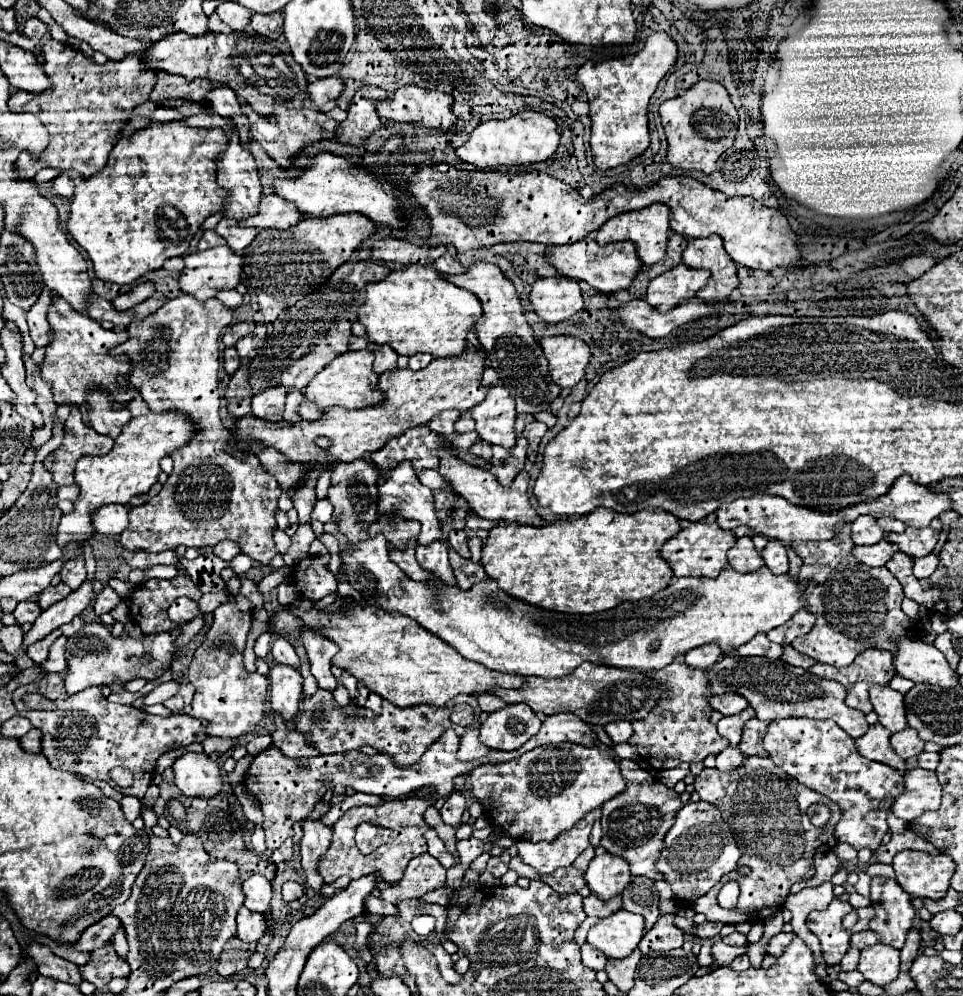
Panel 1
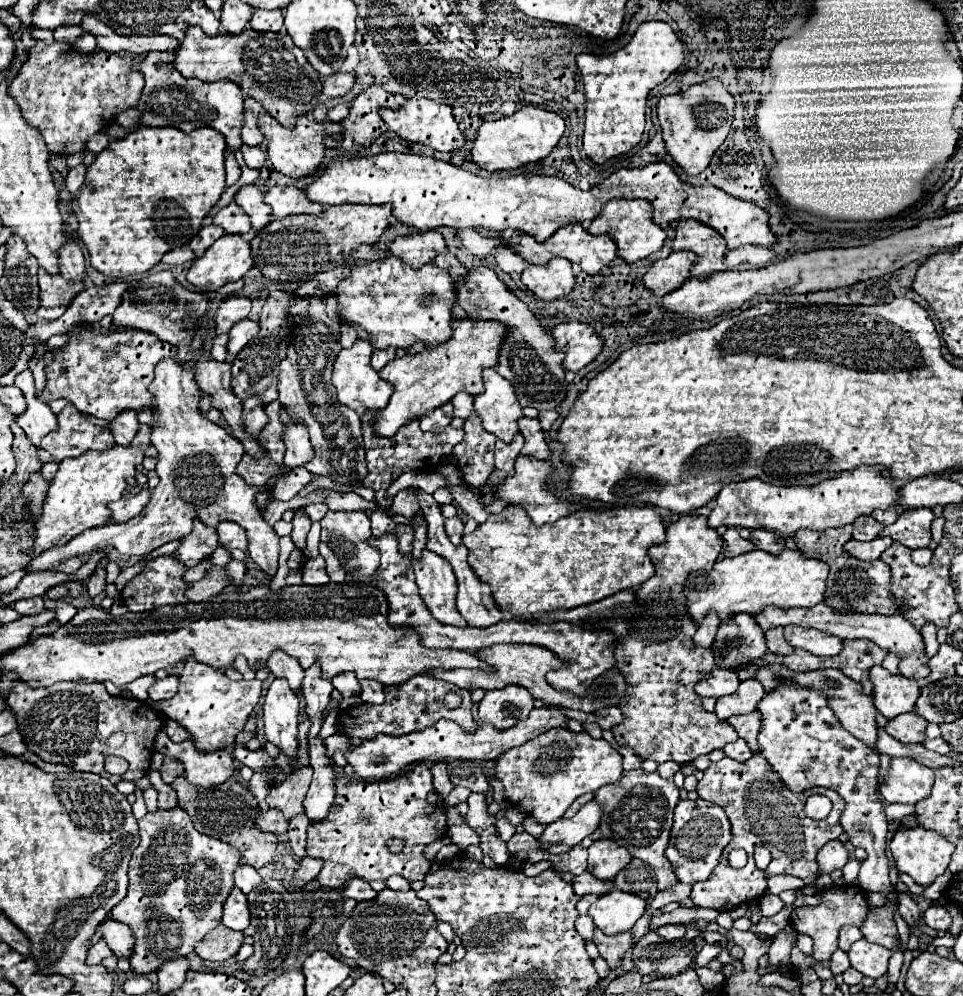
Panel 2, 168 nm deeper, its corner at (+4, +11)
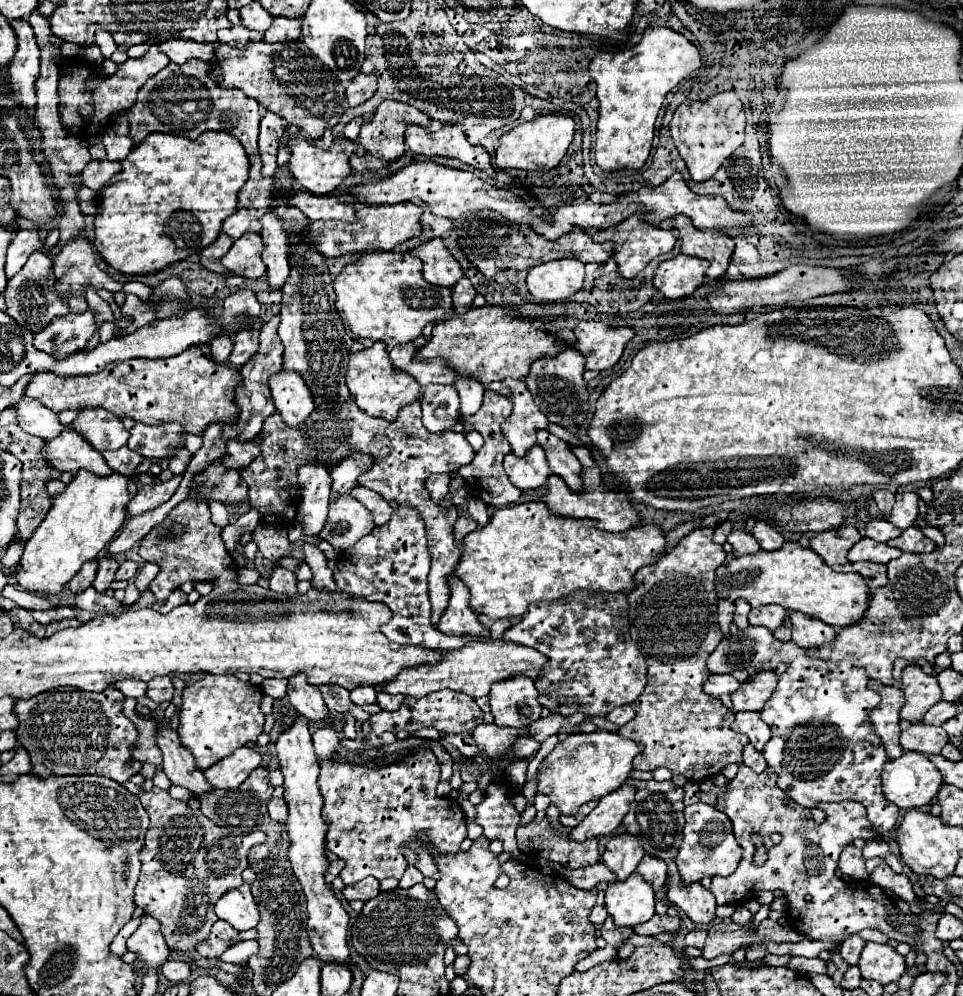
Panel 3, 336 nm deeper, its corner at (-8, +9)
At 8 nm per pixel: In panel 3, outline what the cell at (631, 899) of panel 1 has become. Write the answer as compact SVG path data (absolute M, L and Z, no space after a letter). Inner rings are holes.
M645 854L643 860L637 866L637 872L643 874L643 878L657 890L657 888L663 888L663 884L665 884L667 864L663 860L659 860L659 858L653 858L653 856Z

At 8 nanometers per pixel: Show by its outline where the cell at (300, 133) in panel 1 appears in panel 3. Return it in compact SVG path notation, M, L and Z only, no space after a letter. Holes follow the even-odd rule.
M293 138L289 142L289 148L291 148L291 158L289 158L287 168L291 170L295 180L315 196L327 196L343 184L343 180L351 174L351 166L349 166L351 154L357 154L357 156L367 154L367 152L363 152L363 146L359 142L351 142L351 140L333 142L333 146L329 150L321 150L313 144L309 144L305 138Z

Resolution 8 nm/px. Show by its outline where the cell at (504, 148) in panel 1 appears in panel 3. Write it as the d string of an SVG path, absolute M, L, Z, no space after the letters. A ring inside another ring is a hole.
M561 114L537 116L535 120L523 122L501 136L499 148L495 152L495 164L499 170L519 168L519 170L549 172L565 156L571 140L573 140L573 132L575 132L575 122L569 116L561 116Z

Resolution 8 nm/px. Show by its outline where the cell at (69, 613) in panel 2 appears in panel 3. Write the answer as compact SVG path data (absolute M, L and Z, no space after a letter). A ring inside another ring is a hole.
M5 586L1 590L1 596L17 602L21 608L25 610L47 610L51 608L51 602L43 596L37 596L37 594L31 594L27 590L19 590L19 588L13 588L13 586Z

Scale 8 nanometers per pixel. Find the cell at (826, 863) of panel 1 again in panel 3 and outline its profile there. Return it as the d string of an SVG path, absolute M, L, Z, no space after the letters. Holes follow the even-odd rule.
M853 844L843 848L841 858L839 858L839 868L841 868L843 874L847 874L855 880L865 880L869 876L867 870L865 870L865 858L863 858L861 850L855 848Z

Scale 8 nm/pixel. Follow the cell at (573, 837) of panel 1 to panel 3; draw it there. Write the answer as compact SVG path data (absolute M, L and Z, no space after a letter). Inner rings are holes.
M629 784L607 794L605 798L599 800L599 804L593 808L593 812L579 826L573 828L571 838L577 842L583 842L583 840L589 840L595 836L613 834L613 830L625 818L633 798L635 798L635 786L629 786Z

